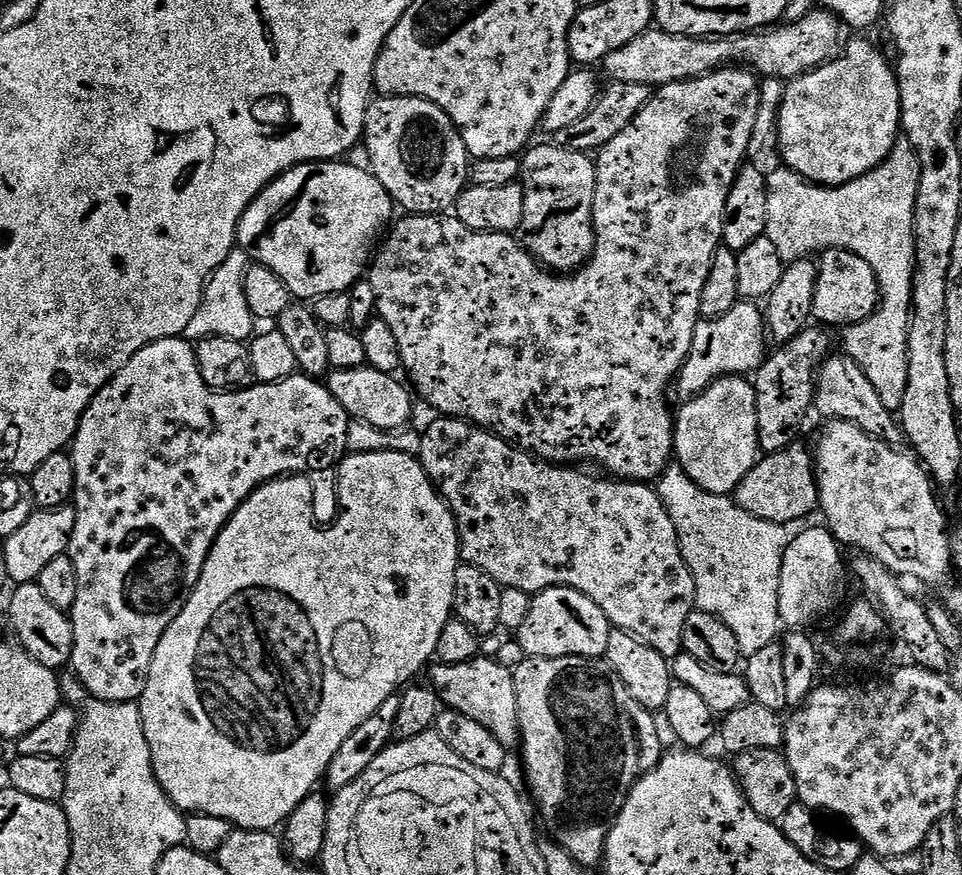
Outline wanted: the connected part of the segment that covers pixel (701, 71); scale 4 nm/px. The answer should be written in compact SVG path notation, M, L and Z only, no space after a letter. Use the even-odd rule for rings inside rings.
M811 10L796 23L784 22L771 30L761 30L755 34L701 38L649 30L634 38L630 46L614 50L614 54L603 60L602 68L612 75L611 79L615 82L642 82L653 86L692 80L725 66L744 65L761 77L781 76L784 82L791 82L797 76L804 76L813 68L821 68L840 55L840 28L842 29L841 21L831 12Z

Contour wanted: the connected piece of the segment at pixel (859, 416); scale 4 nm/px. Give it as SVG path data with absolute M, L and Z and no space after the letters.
M847 354L829 355L821 363L816 378L816 398L814 401L815 411L821 412L828 420L841 420L858 426L866 434L878 438L882 442L893 446L900 446L905 443L904 430L900 427L897 413L882 402L878 390L870 378L858 366L858 362L851 360Z

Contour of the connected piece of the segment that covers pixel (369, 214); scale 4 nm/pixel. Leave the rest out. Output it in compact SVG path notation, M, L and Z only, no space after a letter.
M337 158L335 160L321 160L319 162L297 164L296 167L285 172L284 175L278 177L277 180L272 181L271 184L266 185L266 187L260 191L260 195L256 197L255 202L246 210L246 214L240 223L240 229L236 231L236 239L239 247L241 249L244 247L245 250L248 251L249 257L247 259L261 264L262 266L266 266L270 270L274 270L274 274L278 274L278 278L282 278L282 282L286 282L288 291L292 293L293 297L299 298L304 302L311 302L315 300L317 296L321 296L322 294L348 292L352 285L357 284L365 275L366 269L369 267L370 261L373 259L374 249L377 247L382 233L393 223L394 220L394 215L392 216L394 201L392 195L382 186L382 182L378 182L378 178L373 176L367 167L359 168L356 164L344 163L348 162Z

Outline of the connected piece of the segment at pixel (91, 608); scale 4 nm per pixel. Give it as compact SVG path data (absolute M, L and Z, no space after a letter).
M178 336L159 340L138 350L138 354L134 354L134 358L130 358L126 366L122 366L120 373L92 399L90 406L82 414L76 437L70 445L76 479L76 521L70 555L76 567L78 582L77 599L70 609L74 630L74 650L70 668L91 699L111 704L131 704L139 701L140 695L146 690L158 642L162 642L162 634L166 634L174 618L182 614L190 594L200 580L200 575L204 573L210 550L216 545L220 531L227 526L228 520L256 489L263 484L269 484L271 480L278 480L289 474L313 474L312 472L320 472L323 468L335 469L348 452L346 430L349 419L347 410L338 402L338 398L334 398L334 394L330 394L327 386L319 379L303 374L287 376L277 384L256 382L243 390L217 390L206 386L196 364L195 347L187 339Z

